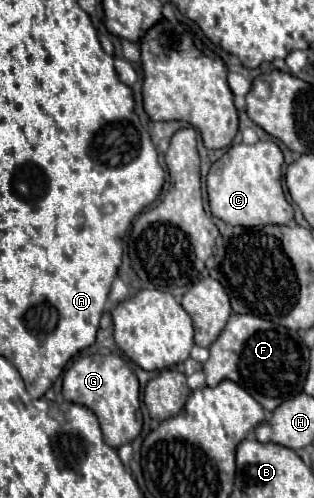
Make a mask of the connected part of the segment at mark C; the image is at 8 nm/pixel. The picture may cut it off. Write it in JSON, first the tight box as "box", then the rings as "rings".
{"box":[207,140,293,226],"rings":[[[259,140],[253,146],[233,144],[209,170],[207,194],[211,214],[231,226],[285,226],[293,220],[293,206],[287,202],[281,182],[283,152],[273,140]]]}

